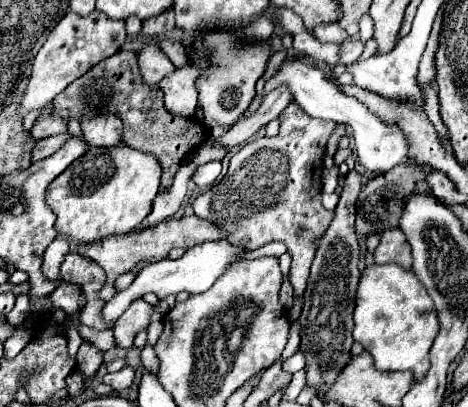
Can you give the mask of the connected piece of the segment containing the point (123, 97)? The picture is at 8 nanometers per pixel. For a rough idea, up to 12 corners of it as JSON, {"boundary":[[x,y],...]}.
{"boundary":[[119,50],[53,100],[69,120],[109,112],[123,142],[153,154],[167,188],[209,130],[167,112]]}

